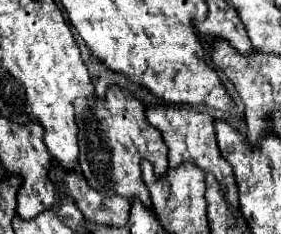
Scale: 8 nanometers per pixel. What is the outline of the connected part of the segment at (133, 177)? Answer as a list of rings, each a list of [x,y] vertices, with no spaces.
[[[113,87],[107,97],[77,99],[75,115],[79,125],[79,167],[89,187],[103,195],[121,195],[129,201],[139,199],[143,207],[151,209],[147,187],[141,181],[141,159],[149,159],[155,177],[167,175],[167,145],[161,139],[161,131],[153,127],[145,117],[145,107],[131,93]]]

